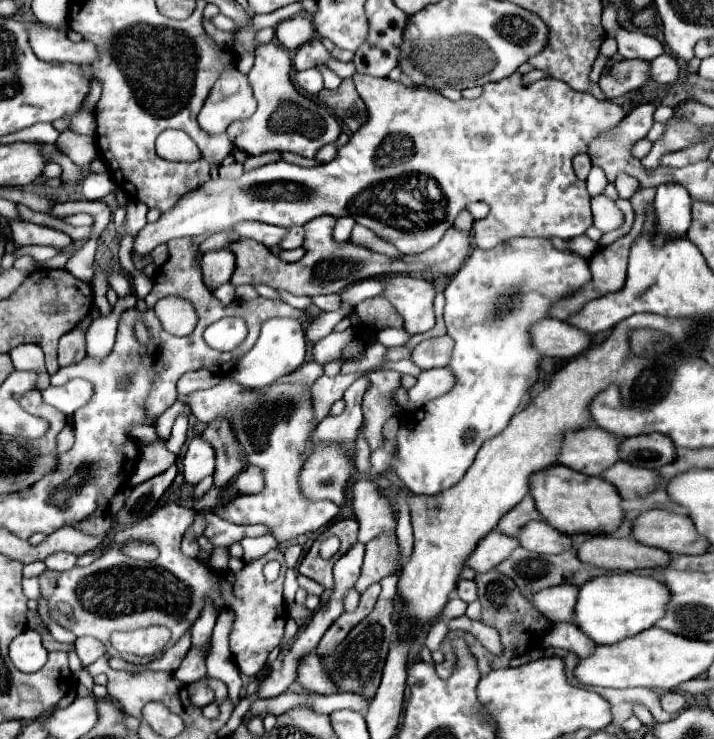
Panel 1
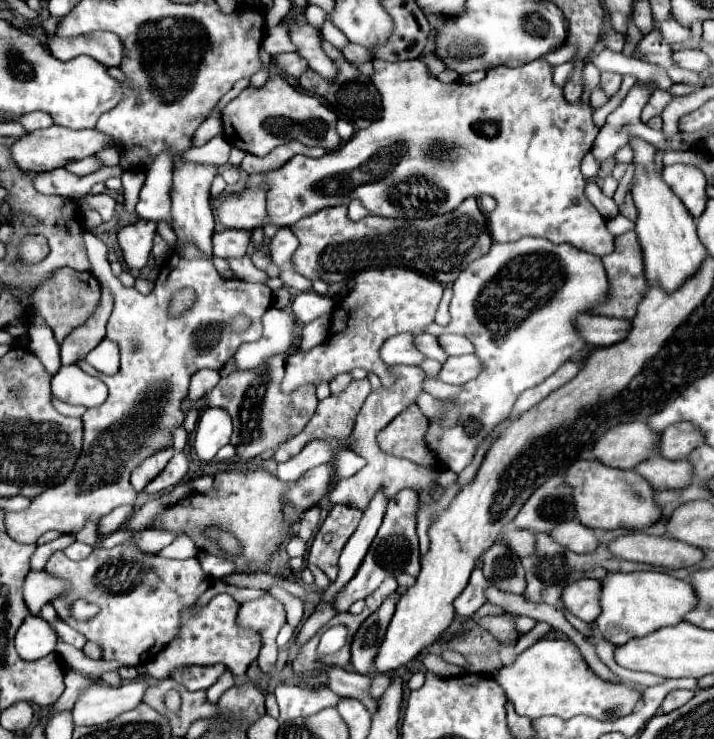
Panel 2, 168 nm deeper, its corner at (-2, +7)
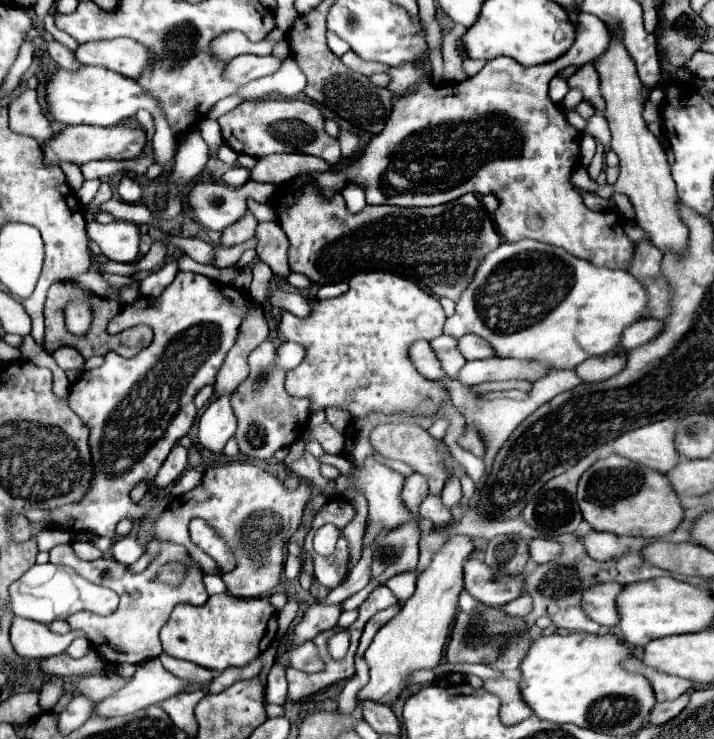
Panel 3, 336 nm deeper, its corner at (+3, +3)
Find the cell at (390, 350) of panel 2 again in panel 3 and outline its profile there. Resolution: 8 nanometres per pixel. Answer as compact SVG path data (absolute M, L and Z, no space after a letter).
M415 341L411 347L409 347L409 359L413 361L415 369L427 377L427 379L439 379L443 377L445 373L441 371L441 365L433 353L433 349L429 347L427 341Z

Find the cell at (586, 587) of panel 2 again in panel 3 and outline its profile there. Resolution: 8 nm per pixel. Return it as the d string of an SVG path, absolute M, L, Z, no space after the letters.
M597 583L585 589L581 599L585 615L599 625L613 627L617 623L615 599L619 591L621 591L619 583Z

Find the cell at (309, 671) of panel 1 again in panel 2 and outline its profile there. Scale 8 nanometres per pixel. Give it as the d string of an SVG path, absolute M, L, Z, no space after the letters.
M328 667L328 687L340 697L354 697L364 703L370 715L376 713L378 699L370 695L372 675L360 675L342 667Z

